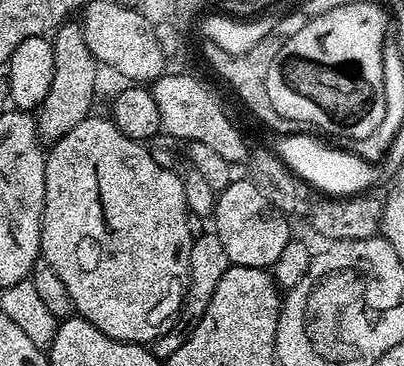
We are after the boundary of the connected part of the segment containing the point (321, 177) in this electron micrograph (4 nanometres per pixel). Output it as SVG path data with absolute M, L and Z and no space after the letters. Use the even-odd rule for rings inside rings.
M291 133L281 136L277 140L277 145L274 145L275 153L301 182L310 183L324 191L322 193L327 196L345 197L371 190L373 188L371 186L381 179L381 164L361 158L349 150L336 149L314 137L302 134Z

